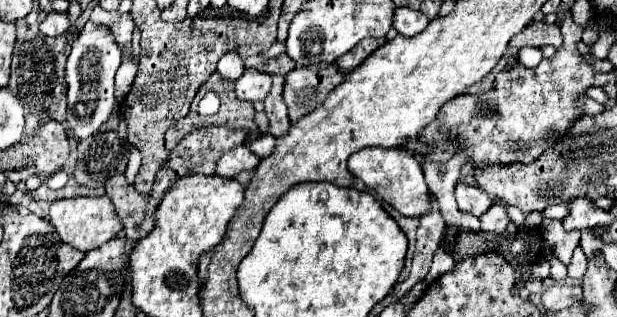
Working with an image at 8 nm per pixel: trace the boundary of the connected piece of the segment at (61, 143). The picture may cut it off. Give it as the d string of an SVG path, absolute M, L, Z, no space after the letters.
M48 119L42 123L34 135L26 141L26 153L28 163L34 163L40 173L52 175L56 173L70 155L70 145L66 137L66 129L62 123Z

